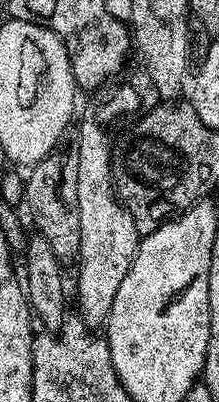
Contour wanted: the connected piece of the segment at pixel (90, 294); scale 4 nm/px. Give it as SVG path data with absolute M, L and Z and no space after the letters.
M118 80L88 94L89 102L79 113L81 126L75 130L79 143L79 243L81 252L77 265L77 305L79 316L88 329L100 330L109 319L115 303L115 291L123 283L127 271L141 245L142 234L135 227L135 219L122 207L113 189L114 138L109 138L109 128L124 117L138 116L141 93L129 81Z

